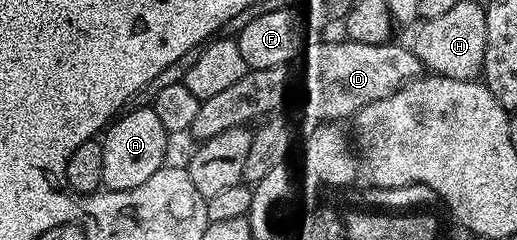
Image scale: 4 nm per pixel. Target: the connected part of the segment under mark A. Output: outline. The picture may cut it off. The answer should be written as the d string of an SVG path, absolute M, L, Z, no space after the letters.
M150 107L131 109L121 112L107 126L102 137L102 179L104 180L103 188L105 190L139 187L146 179L150 178L150 175L154 175L156 171L166 165L164 156L168 153L168 141L170 141L170 134L166 131L166 127L162 127L162 122L158 120L158 115L154 115L154 111Z

